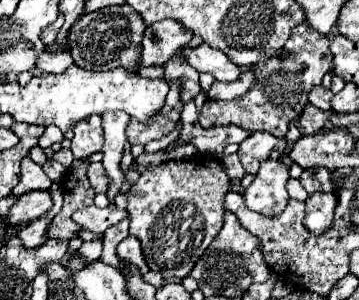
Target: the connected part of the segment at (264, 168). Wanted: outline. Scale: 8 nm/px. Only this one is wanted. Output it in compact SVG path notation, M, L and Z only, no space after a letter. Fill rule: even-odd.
M264 159L264 163L260 163L254 181L244 191L246 207L268 217L280 215L280 211L284 211L288 203L288 193L286 193L288 179L290 179L290 169L282 161Z

